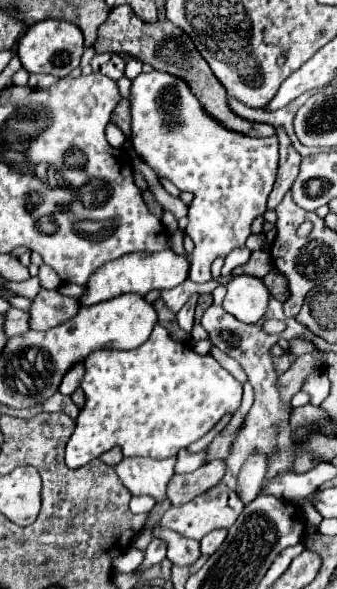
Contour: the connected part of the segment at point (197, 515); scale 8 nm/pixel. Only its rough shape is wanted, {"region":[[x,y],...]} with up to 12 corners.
{"region":[[225,483],[165,511],[159,527],[201,539],[229,529],[243,503]]}

